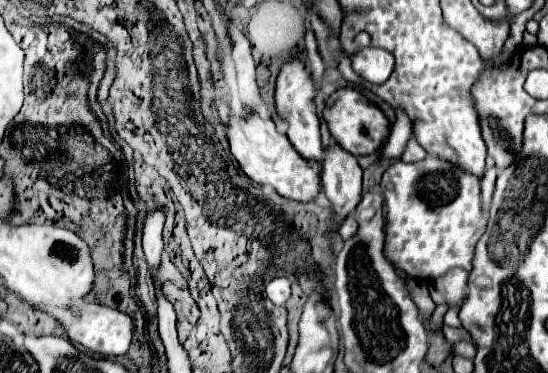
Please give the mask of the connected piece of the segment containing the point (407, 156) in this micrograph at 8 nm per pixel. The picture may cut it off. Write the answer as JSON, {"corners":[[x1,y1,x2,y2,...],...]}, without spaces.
{"corners":[[412,134,408,144,406,144,406,148,404,148,404,152,402,152,402,156,400,156,400,160,404,160,404,162,420,162,426,156,428,156,426,150,422,150,422,146,418,146,418,140]]}

